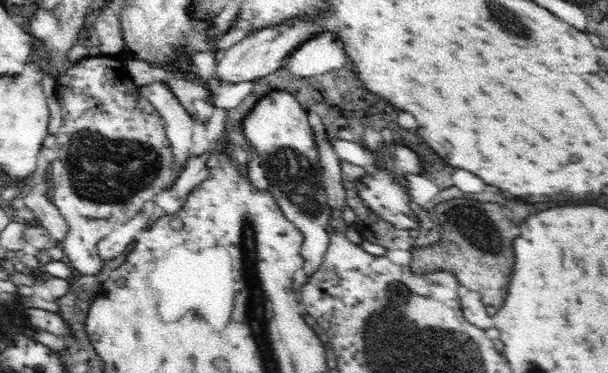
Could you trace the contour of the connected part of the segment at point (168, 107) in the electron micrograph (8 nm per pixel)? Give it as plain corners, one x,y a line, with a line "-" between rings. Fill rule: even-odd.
160,81
155,85
141,87
139,90
140,95
158,110
163,119
163,126
173,150
174,174
172,183
168,185
168,190
173,191
190,155
194,155
192,135
196,123
165,83

